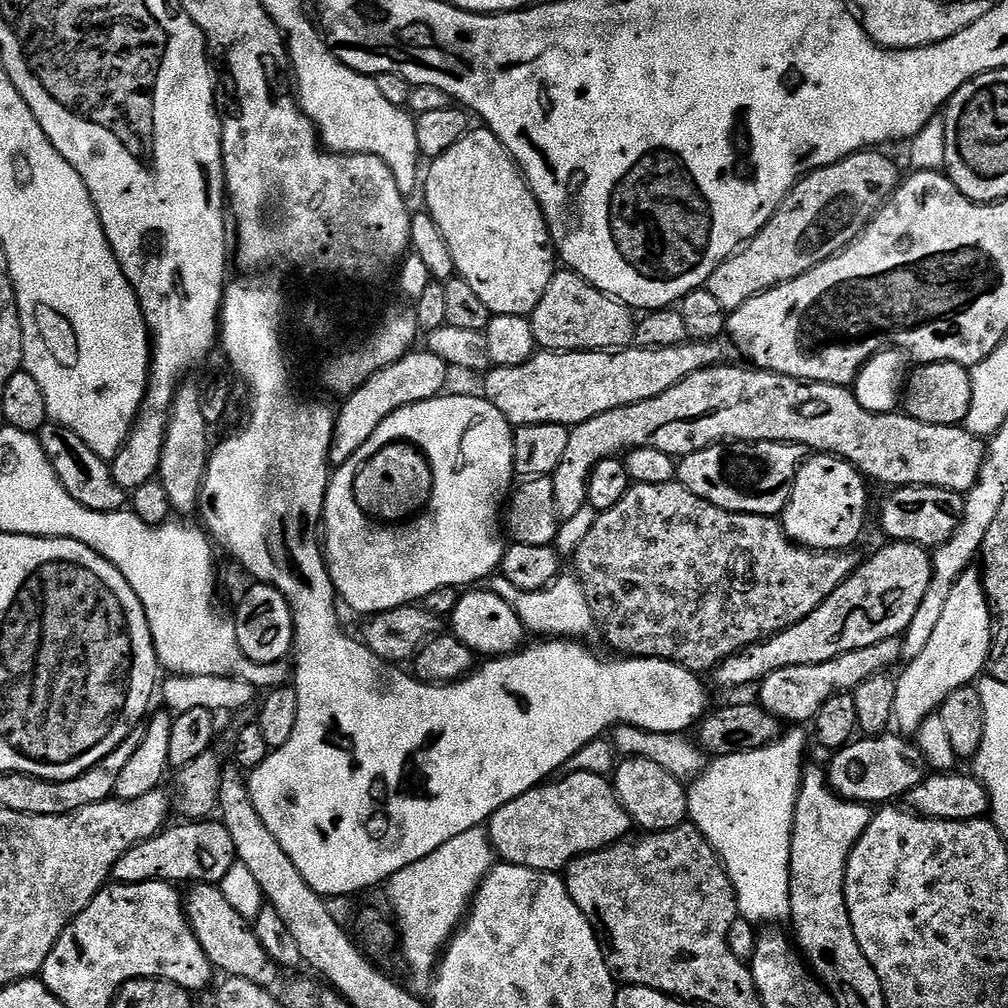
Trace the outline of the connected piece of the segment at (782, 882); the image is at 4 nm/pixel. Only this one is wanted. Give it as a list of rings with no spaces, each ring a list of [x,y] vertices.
[[[788,734],[781,735],[780,739],[765,748],[715,757],[688,788],[688,820],[704,835],[706,842],[710,842],[723,862],[736,891],[737,913],[757,926],[776,926],[779,920],[787,921],[792,915],[790,842],[799,789],[796,740]]]

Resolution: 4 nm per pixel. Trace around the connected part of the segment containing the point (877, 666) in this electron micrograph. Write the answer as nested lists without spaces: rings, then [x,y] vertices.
[[[886,638],[874,646],[866,646],[862,650],[850,650],[838,658],[830,658],[830,662],[818,662],[810,666],[786,666],[782,670],[774,670],[765,680],[760,681],[758,703],[772,716],[781,722],[788,720],[792,724],[804,724],[815,721],[818,710],[830,702],[832,696],[852,694],[871,676],[887,673],[896,663],[901,663],[901,641],[897,638]]]

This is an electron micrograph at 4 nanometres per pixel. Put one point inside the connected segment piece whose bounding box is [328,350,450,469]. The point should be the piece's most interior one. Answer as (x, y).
(418, 376)

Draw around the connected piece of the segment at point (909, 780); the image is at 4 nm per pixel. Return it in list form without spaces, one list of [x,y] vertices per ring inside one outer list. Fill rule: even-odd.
[[[889,734],[869,735],[867,738],[857,738],[845,748],[840,749],[826,764],[828,784],[843,800],[853,800],[856,804],[869,806],[884,806],[907,797],[918,782],[926,775],[924,756],[911,739],[903,735]]]

